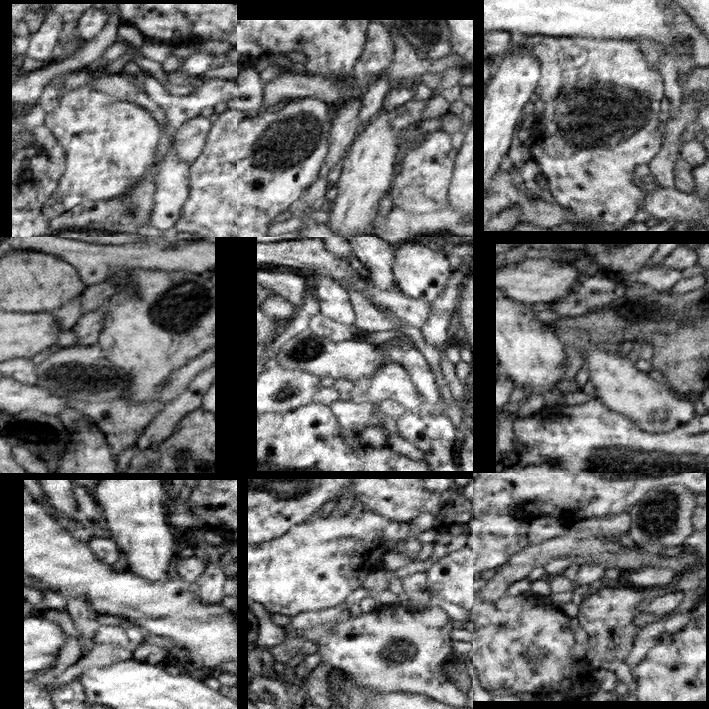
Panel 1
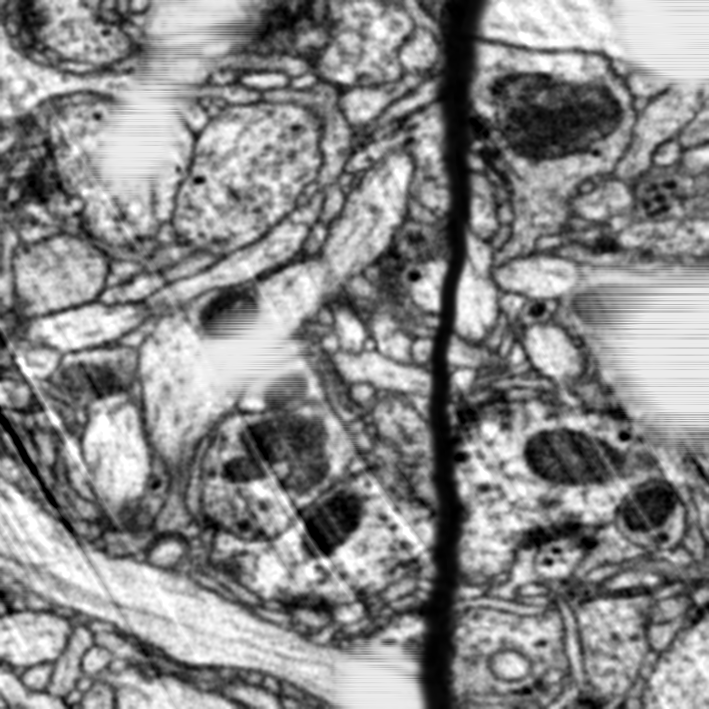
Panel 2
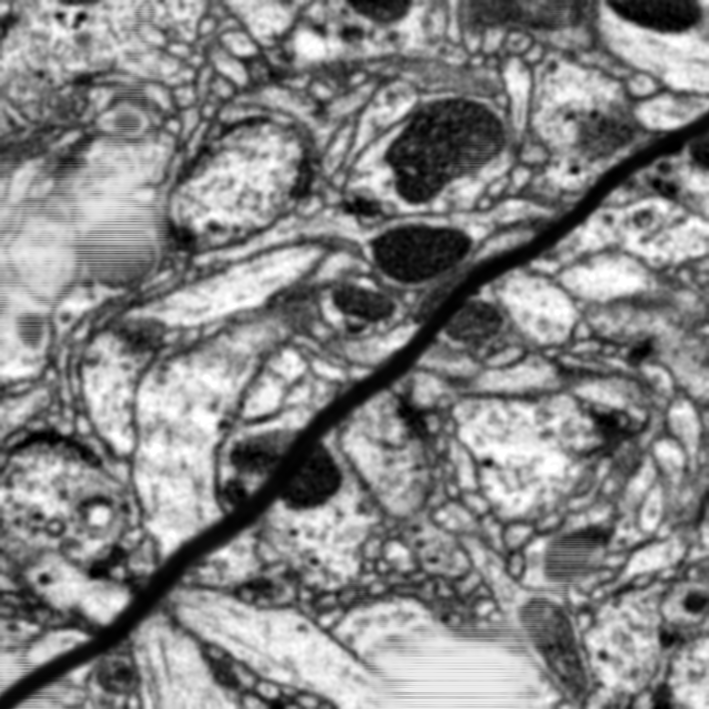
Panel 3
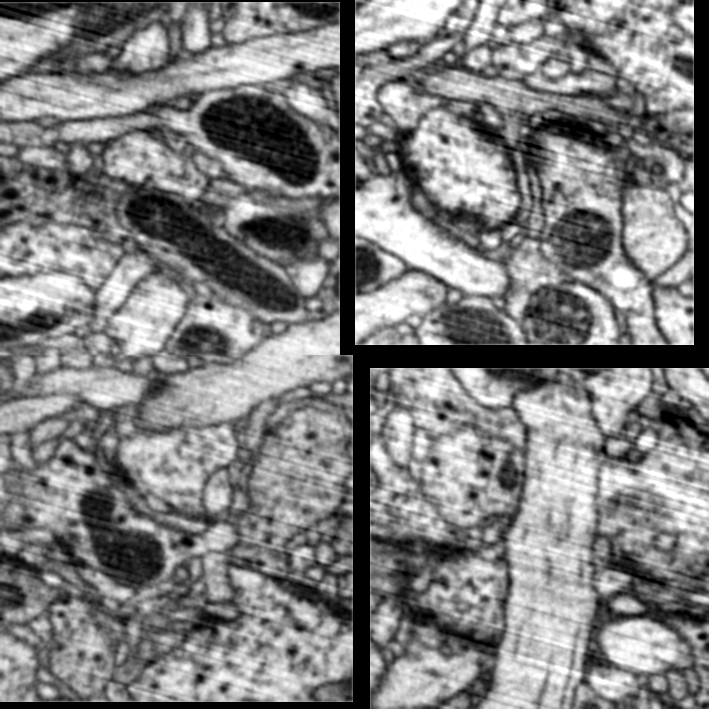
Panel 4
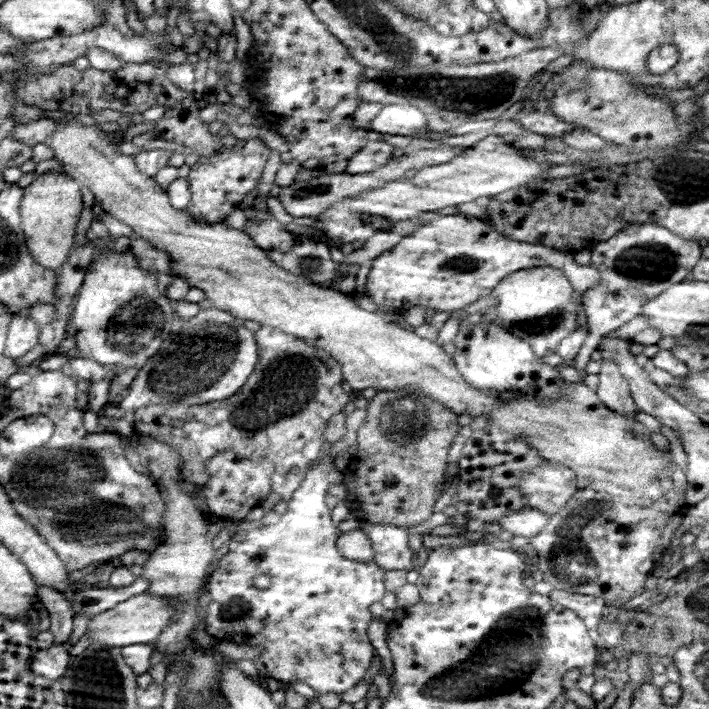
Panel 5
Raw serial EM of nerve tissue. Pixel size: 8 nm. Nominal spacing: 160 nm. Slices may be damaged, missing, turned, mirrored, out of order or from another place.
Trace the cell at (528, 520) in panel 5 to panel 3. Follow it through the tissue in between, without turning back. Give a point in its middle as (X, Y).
(467, 479)

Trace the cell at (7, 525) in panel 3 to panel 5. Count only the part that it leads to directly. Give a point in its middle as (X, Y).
(80, 491)

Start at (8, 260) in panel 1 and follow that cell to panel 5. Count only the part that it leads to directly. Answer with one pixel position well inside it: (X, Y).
(51, 207)

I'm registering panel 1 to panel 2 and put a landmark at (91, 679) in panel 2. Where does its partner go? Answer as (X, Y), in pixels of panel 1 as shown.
(100, 686)

